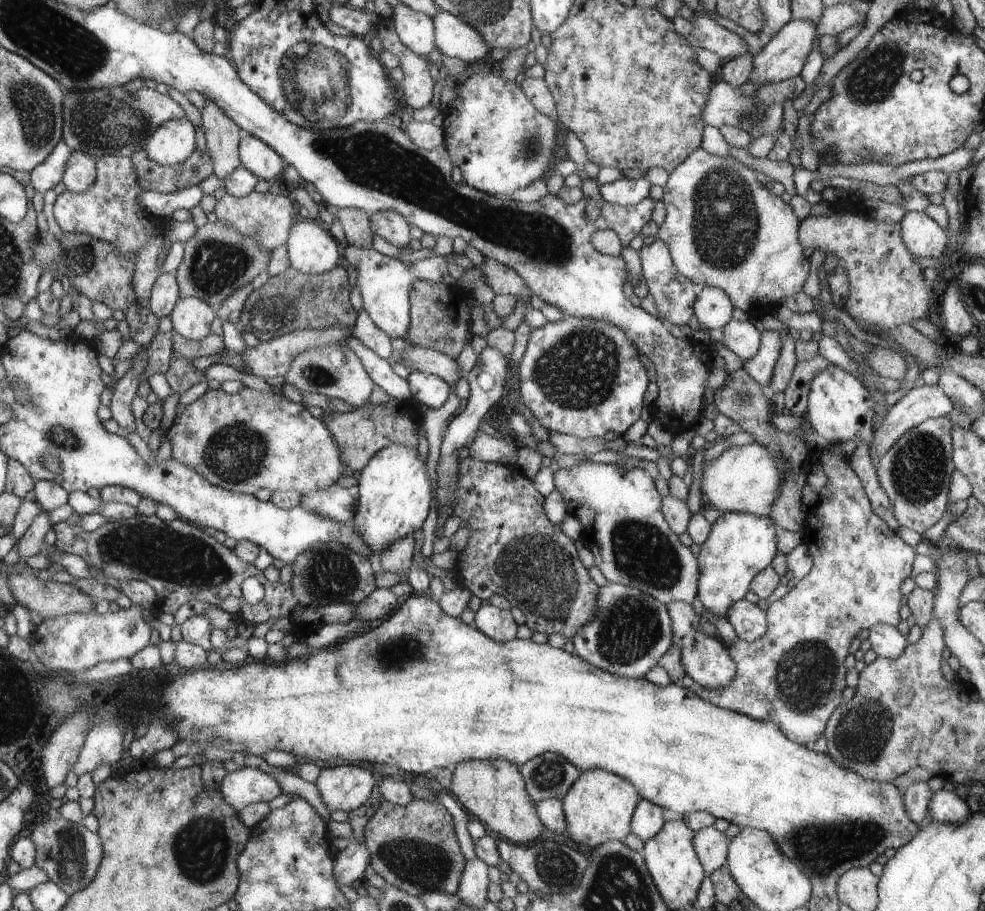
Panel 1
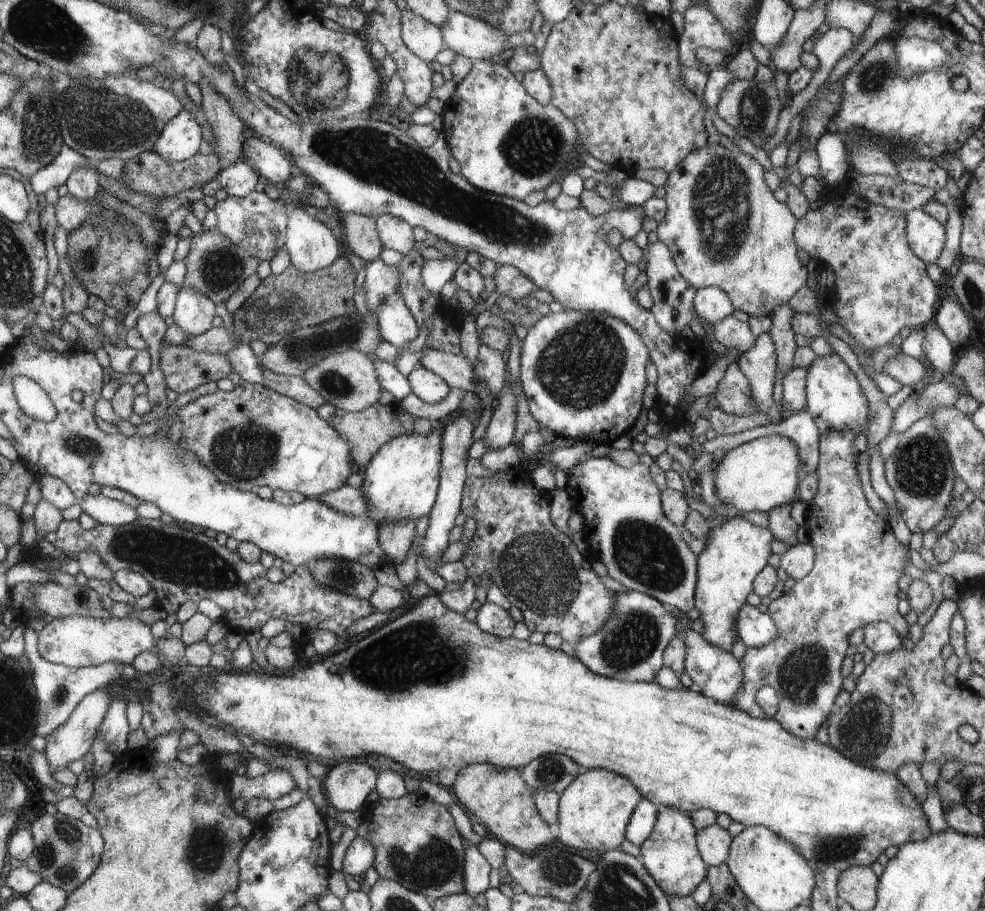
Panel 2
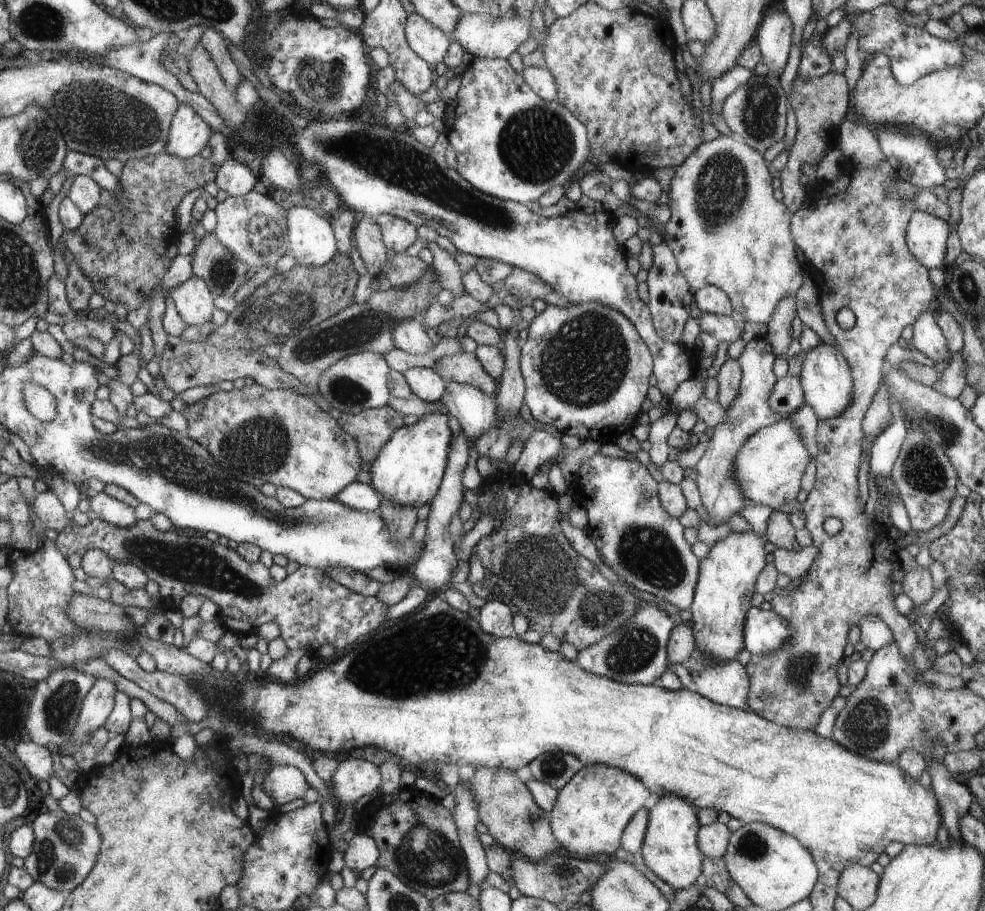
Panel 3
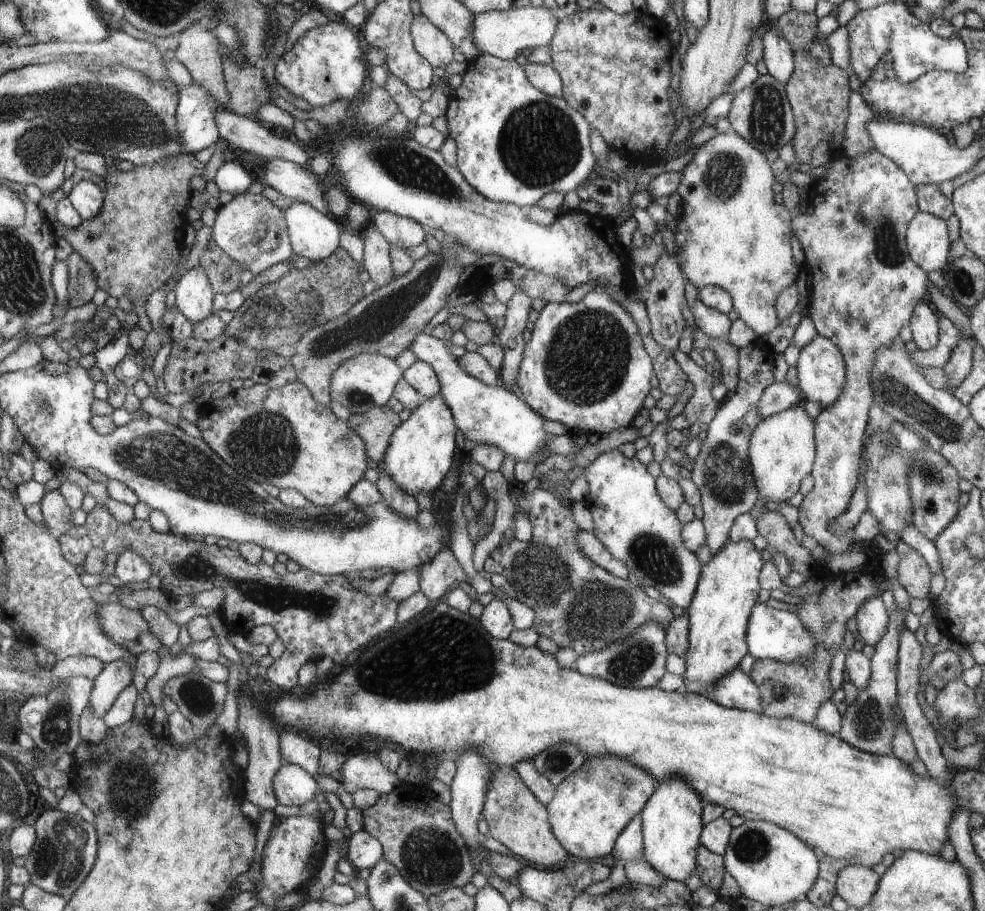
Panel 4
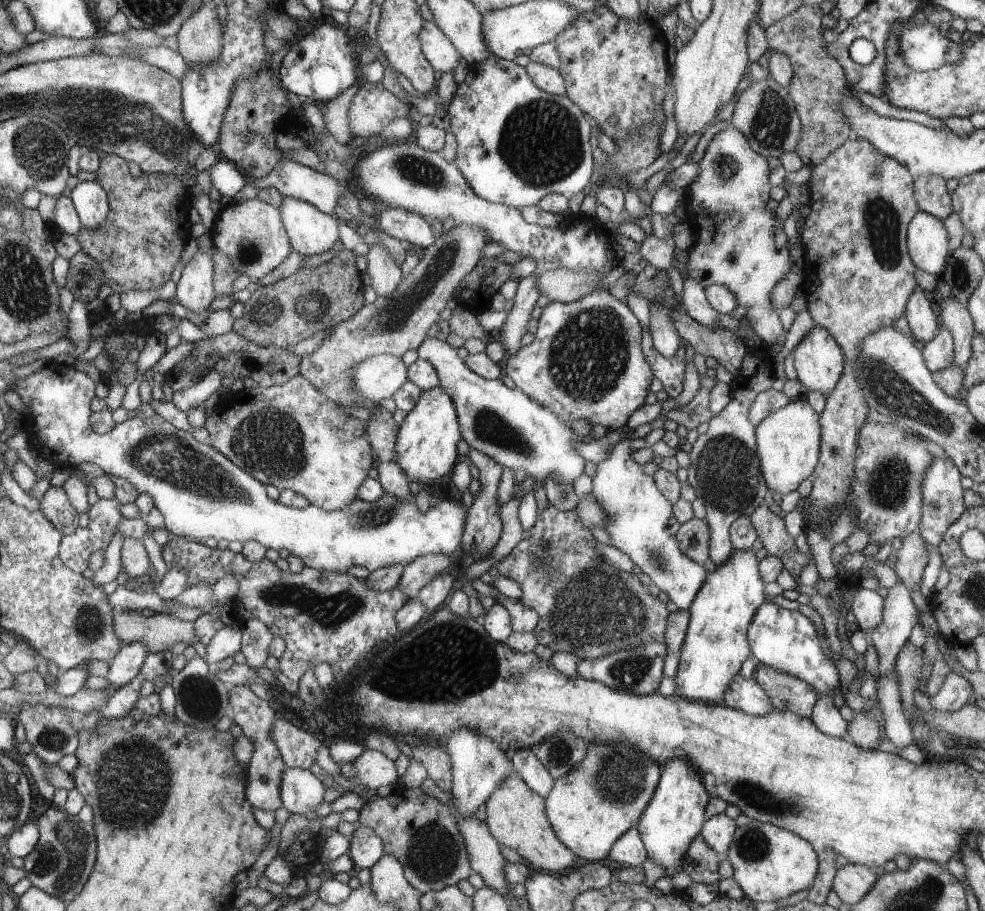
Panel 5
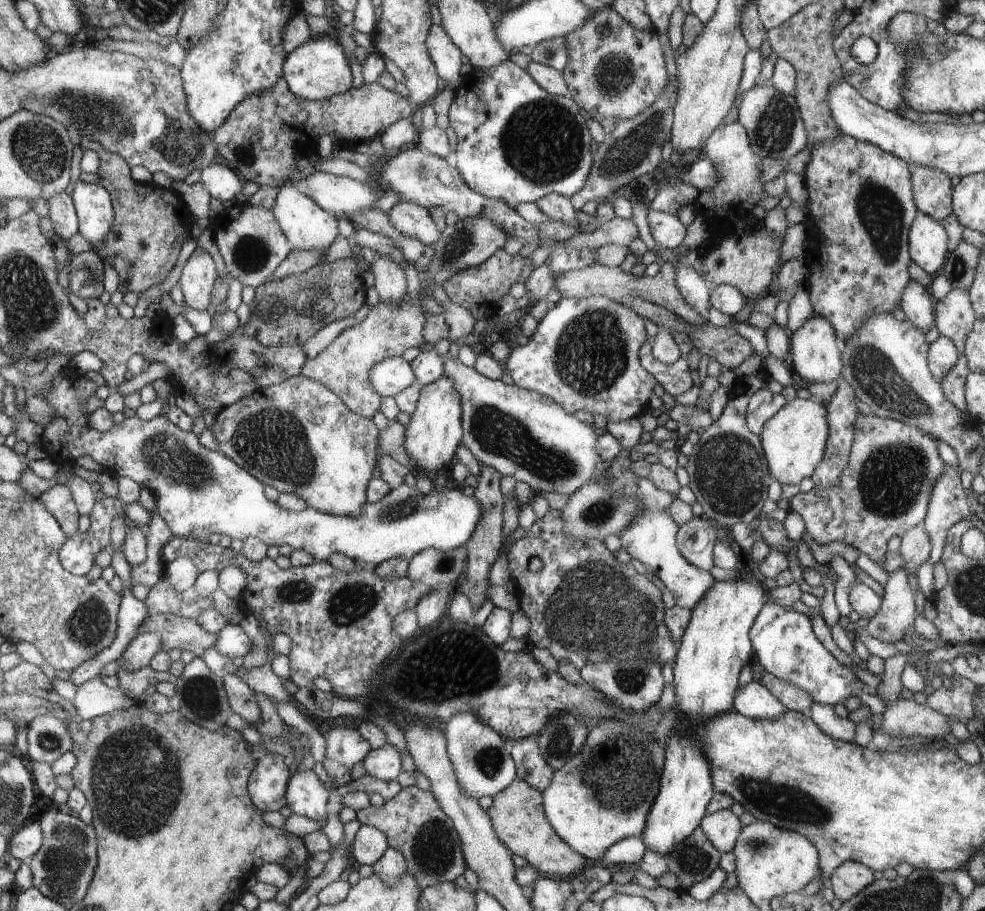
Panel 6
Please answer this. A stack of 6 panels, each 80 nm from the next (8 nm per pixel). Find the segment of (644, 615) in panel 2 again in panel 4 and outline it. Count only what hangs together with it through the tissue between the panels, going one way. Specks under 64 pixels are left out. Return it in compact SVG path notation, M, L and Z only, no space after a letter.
M644 623L632 635L618 639L600 651L588 652L580 655L576 662L576 670L586 676L600 677L612 684L623 685L630 688L656 687L657 682L666 674L666 657L669 655L665 643L667 625L657 623Z

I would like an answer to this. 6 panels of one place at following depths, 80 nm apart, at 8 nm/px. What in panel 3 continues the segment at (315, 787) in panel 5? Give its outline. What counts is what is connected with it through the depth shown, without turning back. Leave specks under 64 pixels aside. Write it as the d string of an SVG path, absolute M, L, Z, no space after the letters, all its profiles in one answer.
M291 765L272 766L263 778L263 789L275 800L277 808L300 798L309 787L304 774Z

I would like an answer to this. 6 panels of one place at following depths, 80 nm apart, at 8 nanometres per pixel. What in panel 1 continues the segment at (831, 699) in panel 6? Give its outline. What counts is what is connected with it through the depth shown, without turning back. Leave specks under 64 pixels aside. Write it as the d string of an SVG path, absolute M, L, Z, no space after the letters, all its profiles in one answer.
M745 598L731 604L728 608L727 619L732 624L737 638L748 642L764 636L768 630L766 613L757 604Z

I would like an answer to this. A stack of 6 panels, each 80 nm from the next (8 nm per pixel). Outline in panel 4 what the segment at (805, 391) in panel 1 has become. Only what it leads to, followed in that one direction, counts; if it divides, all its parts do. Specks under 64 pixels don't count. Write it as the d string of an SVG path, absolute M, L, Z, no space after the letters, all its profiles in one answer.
M786 380L769 384L759 400L758 412L765 419L787 408L796 407L800 402L798 390L799 387L789 384Z

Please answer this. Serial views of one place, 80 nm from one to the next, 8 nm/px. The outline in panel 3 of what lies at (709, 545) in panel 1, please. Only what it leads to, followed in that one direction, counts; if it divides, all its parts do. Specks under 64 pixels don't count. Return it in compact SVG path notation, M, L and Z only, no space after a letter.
M753 530L731 531L726 538L710 547L705 558L699 562L699 575L695 586L693 603L689 610L693 614L695 642L703 653L713 659L729 661L737 659L745 648L743 628L745 612L751 607L755 584L760 572L767 565L764 546L769 540Z

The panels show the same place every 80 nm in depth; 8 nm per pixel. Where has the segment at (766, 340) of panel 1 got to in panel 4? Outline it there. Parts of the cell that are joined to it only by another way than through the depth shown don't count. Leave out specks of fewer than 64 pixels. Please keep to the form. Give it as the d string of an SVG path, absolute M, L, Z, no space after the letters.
M764 340L740 348L738 358L739 381L734 394L726 398L708 425L704 445L691 468L691 479L701 494L702 521L707 536L705 544L712 554L721 551L730 541L728 533L734 519L744 512L750 512L759 499L755 478L750 470L748 447L753 430L764 419L758 412L759 400L768 385L775 382L772 374L774 351Z

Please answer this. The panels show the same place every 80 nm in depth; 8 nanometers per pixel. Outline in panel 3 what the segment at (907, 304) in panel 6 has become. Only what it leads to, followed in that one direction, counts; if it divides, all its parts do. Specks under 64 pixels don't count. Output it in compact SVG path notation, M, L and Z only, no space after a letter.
M928 312L918 317L912 326L912 339L916 351L931 358L936 367L943 368L948 364L952 354L948 354L949 346L937 323L936 314Z

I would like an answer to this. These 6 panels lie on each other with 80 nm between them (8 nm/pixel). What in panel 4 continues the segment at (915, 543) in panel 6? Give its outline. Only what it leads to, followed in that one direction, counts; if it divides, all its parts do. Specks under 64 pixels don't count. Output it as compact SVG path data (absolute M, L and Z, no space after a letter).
M914 550L901 558L898 567L898 582L912 598L928 598L930 580L933 577L926 559Z

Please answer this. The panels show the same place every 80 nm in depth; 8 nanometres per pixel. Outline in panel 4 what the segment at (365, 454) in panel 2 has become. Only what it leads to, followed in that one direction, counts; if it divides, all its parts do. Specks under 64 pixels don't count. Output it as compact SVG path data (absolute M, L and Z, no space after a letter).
M386 405L370 407L370 410L359 415L350 415L346 421L364 440L367 456L374 464L378 464L387 454L391 436L402 424L398 413Z

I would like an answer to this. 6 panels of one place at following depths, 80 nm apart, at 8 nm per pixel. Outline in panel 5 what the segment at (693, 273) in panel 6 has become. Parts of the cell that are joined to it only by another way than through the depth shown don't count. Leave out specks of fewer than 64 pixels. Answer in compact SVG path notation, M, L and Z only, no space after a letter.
M689 276L684 283L684 304L687 314L702 326L714 331L720 328L725 329L718 323L719 312L710 306L705 288Z

